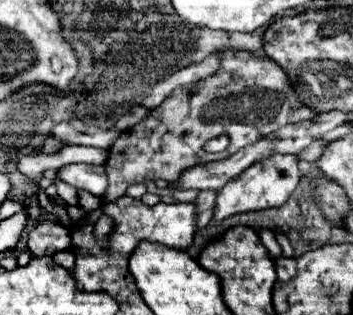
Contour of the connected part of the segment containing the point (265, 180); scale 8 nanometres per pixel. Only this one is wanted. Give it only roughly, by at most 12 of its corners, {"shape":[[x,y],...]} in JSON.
{"shape":[[273,155],[217,191],[213,221],[281,207],[301,171]]}

